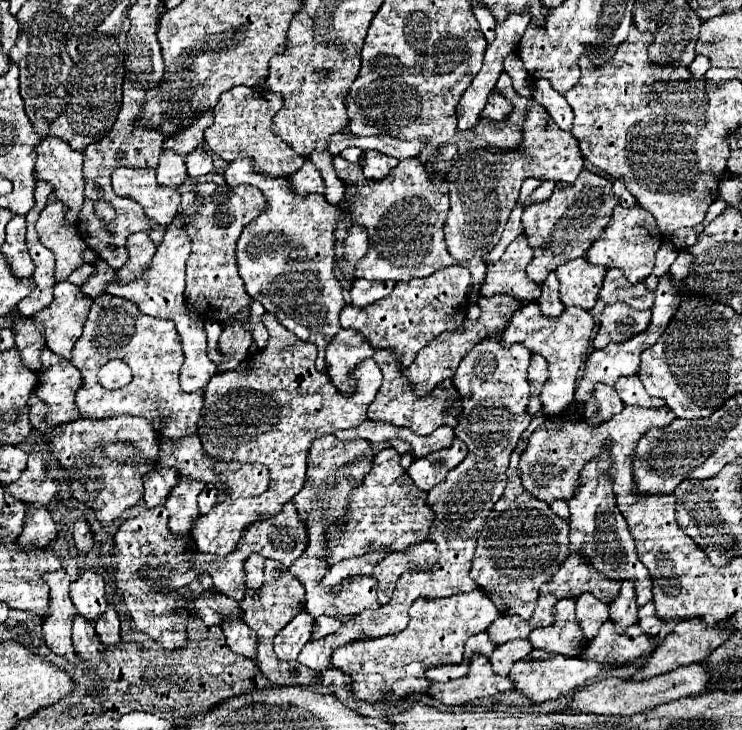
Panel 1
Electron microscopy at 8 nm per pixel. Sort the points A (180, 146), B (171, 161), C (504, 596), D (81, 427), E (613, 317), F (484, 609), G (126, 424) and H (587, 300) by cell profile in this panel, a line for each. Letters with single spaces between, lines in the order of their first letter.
A
B
C
D G
E
F
H

